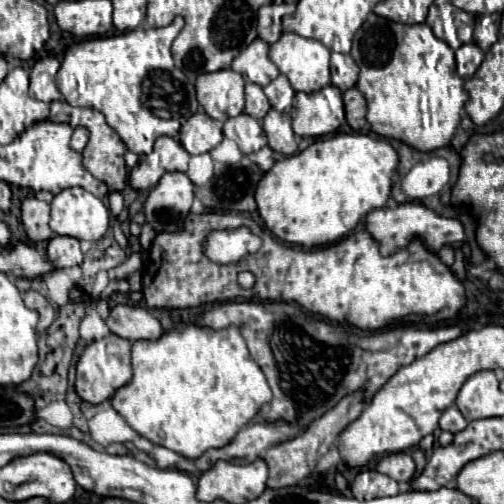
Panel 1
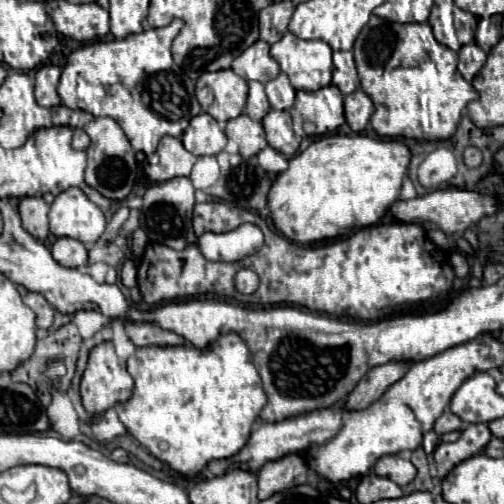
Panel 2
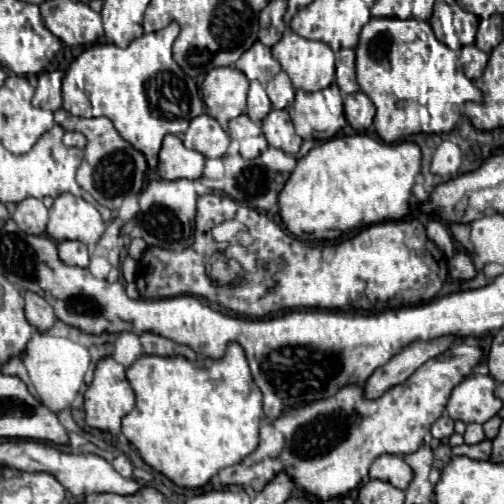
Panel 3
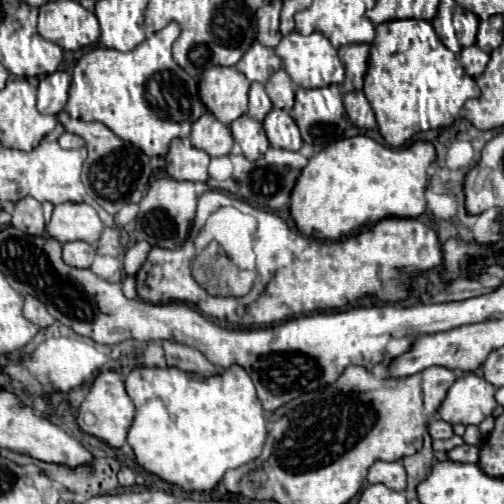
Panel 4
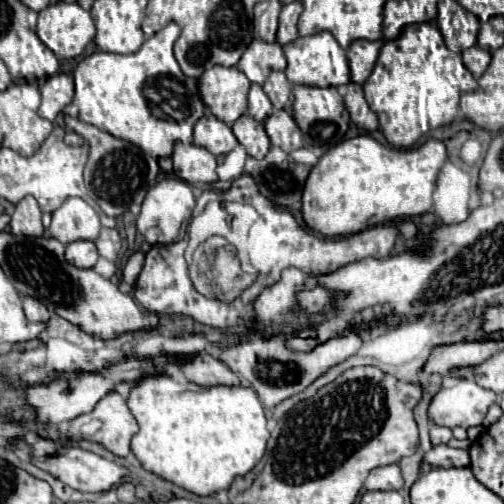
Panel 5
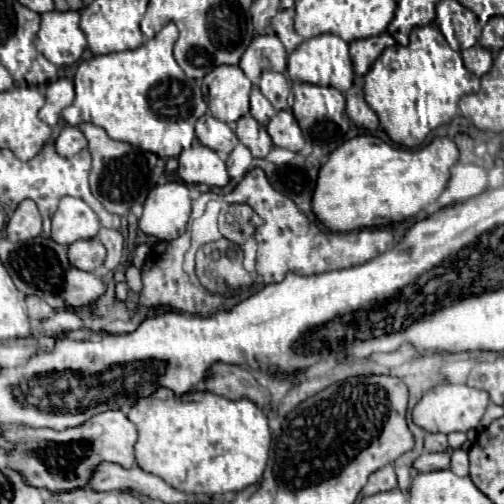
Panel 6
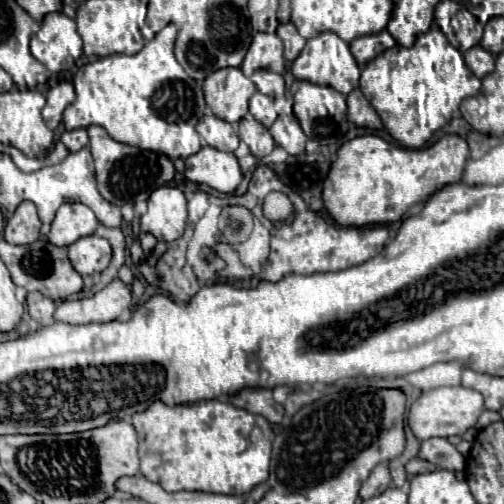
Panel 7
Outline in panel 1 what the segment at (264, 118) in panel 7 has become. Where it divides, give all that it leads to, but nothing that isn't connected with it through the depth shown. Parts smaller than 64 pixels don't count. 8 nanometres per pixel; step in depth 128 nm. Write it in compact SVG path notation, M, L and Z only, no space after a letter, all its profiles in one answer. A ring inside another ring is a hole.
M248 82L246 84L246 108L244 112L250 116L256 116L256 120L262 120L270 110L270 102L262 90L262 86Z

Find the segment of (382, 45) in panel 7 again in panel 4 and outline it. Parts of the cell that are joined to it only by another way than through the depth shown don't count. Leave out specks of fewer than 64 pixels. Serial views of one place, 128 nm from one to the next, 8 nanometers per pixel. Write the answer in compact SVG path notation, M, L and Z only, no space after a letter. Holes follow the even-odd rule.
M368 44L342 46L338 48L338 58L346 70L346 78L342 82L344 92L362 90L366 66L368 66Z

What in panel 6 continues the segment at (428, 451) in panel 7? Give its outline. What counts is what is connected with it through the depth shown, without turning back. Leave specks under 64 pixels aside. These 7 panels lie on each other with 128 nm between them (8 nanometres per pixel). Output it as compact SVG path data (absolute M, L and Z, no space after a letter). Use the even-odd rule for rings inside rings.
M428 432L428 434L426 434L424 446L426 446L426 450L430 450L430 452L444 452L444 450L448 448L446 434L440 434L440 432ZM454 450L450 470L452 470L454 474L458 474L458 476L466 476L466 474L468 474L468 452L464 452L464 450Z

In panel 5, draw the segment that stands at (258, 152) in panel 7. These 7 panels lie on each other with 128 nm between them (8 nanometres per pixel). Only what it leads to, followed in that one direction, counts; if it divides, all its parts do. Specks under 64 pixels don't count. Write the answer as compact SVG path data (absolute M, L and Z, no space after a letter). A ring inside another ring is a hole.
M244 114L240 116L234 126L232 126L234 136L238 138L238 142L246 148L248 156L262 160L266 156L266 152L270 150L270 138L264 130L264 124L258 120L252 120L252 116Z

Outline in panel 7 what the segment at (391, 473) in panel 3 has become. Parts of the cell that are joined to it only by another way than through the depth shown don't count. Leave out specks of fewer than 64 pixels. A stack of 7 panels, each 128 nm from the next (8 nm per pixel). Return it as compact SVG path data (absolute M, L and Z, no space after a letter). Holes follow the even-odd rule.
M378 464L378 466L372 470L372 474L368 476L368 480L362 484L360 498L366 500L366 498L372 498L372 496L378 496L378 494L384 492L390 484L392 484L392 476L390 476L390 470L388 470L388 464Z

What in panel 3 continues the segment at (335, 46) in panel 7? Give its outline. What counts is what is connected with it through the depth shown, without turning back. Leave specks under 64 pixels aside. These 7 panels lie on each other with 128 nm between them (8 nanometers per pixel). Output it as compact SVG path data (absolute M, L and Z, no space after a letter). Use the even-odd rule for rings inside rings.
M286 28L282 40L272 46L272 56L280 62L282 70L290 76L294 88L316 92L320 88L328 88L336 78L332 48L328 48L328 44L324 44L324 42L306 40L306 38L298 36L296 32L292 32L290 28Z

